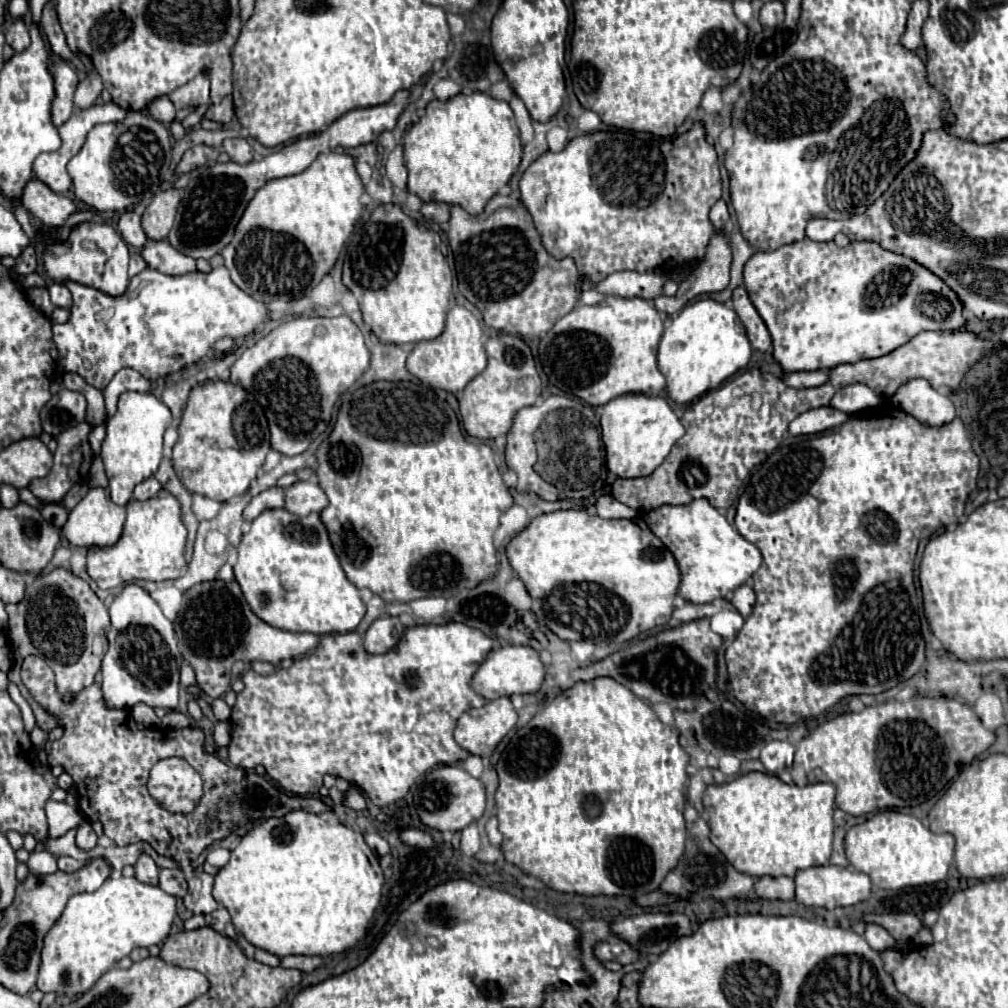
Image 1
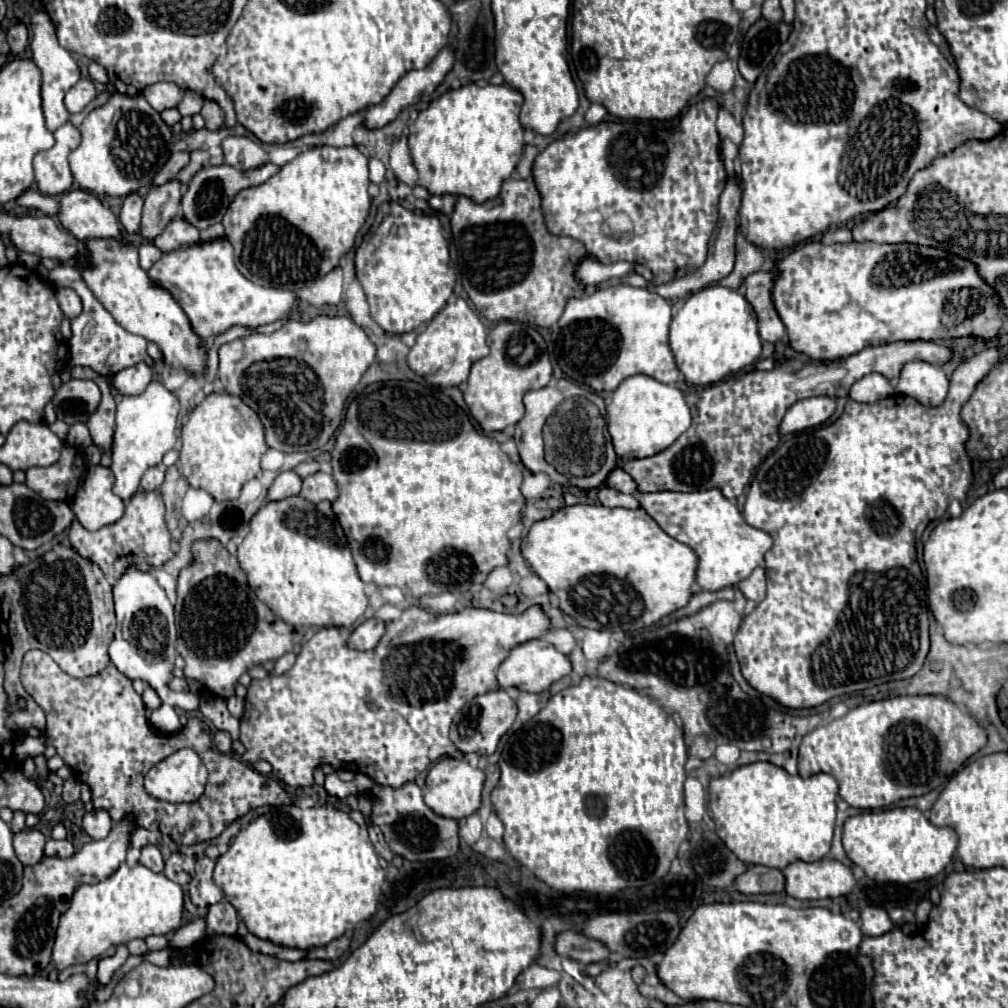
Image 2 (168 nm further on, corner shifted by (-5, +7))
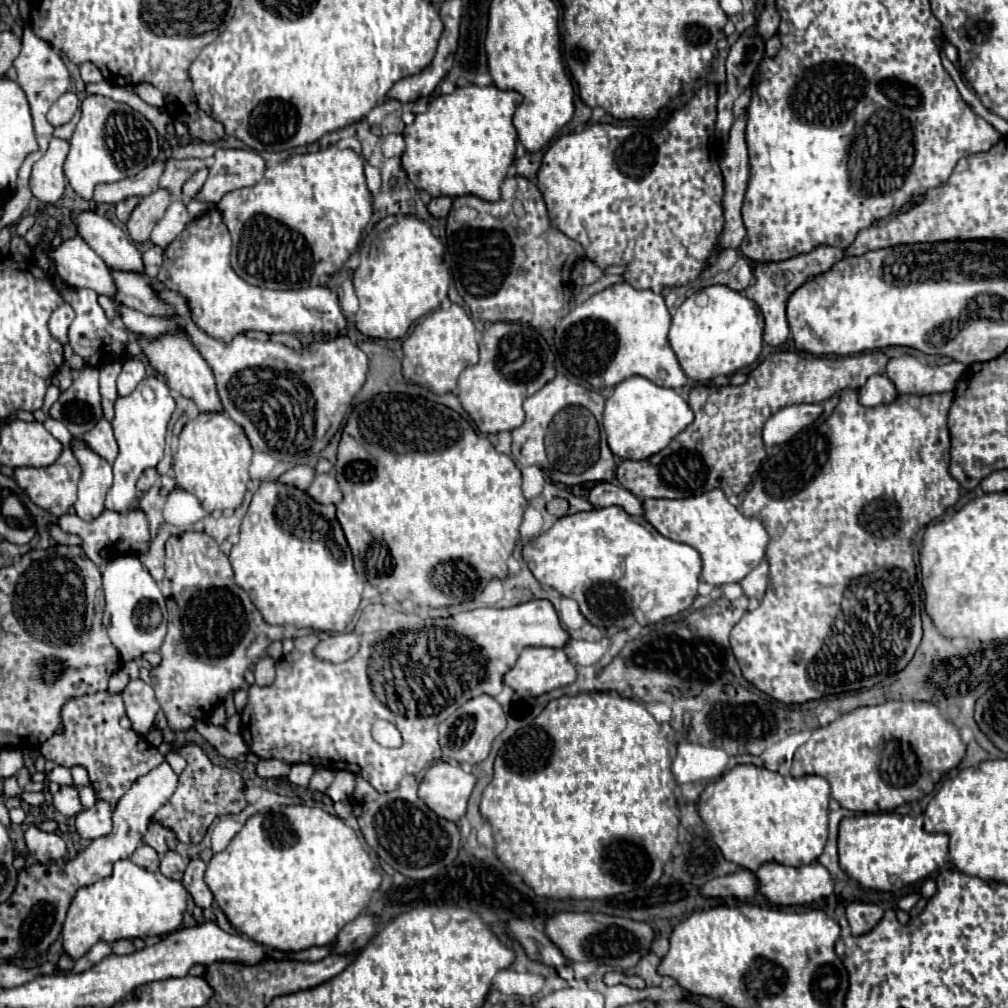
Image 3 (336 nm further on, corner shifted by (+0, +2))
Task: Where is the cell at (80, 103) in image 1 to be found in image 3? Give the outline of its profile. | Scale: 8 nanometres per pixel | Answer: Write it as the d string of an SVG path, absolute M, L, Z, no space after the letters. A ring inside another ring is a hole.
M64 93L46 113L46 119L52 127L60 127L72 119L72 115L78 109L78 97L74 93Z

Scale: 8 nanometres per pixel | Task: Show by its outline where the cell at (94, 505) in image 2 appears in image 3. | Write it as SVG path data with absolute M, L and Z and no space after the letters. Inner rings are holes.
M78 437L72 439L70 449L82 467L74 509L80 519L92 521L104 511L104 495L112 487L112 467Z

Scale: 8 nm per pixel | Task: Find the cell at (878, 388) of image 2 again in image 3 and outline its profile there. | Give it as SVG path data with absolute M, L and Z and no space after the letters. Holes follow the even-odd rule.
M874 375L860 389L860 403L866 407L892 403L898 397L896 385L886 375Z

